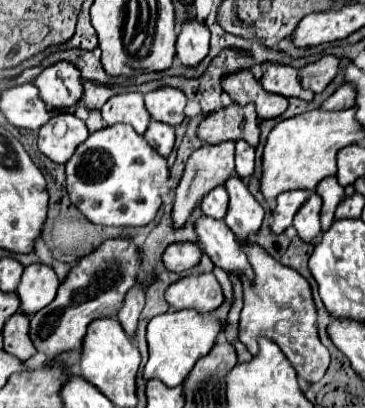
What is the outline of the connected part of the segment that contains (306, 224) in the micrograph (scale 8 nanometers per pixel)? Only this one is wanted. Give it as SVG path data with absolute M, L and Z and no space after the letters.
M311 194L307 204L295 214L293 226L297 230L297 236L307 244L317 244L321 236L321 224L319 224L319 212L321 212L321 200L317 194Z

